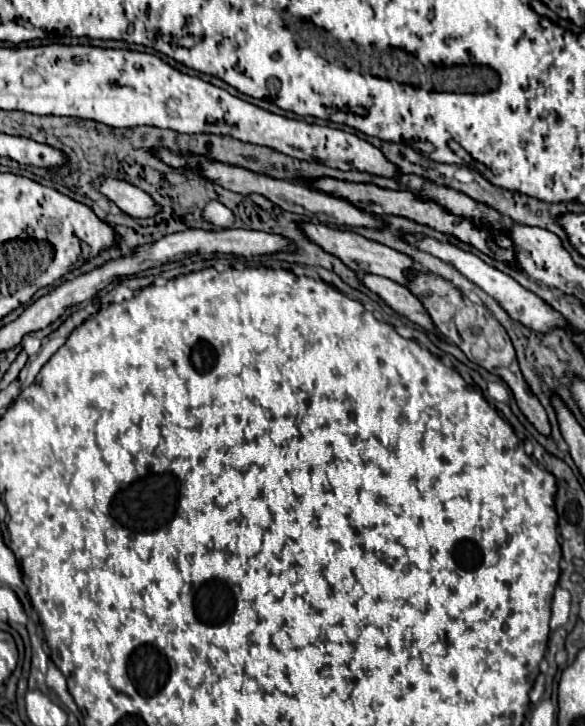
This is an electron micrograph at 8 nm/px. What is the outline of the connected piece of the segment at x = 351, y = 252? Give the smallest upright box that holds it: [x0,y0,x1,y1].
[303,223,415,285]

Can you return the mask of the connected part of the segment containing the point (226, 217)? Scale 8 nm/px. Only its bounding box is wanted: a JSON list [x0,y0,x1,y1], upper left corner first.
[203,201,235,229]

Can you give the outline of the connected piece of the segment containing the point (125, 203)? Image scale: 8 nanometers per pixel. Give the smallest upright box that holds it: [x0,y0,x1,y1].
[99,179,159,217]

